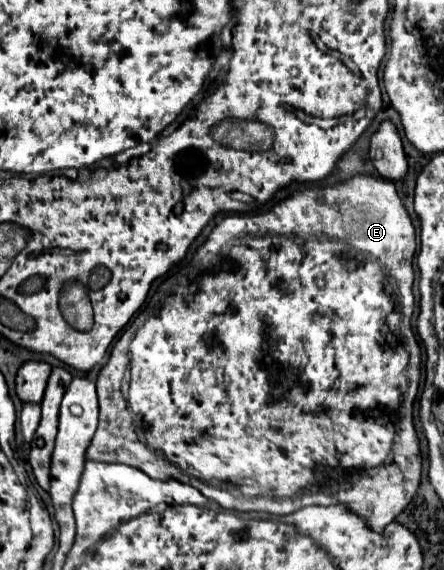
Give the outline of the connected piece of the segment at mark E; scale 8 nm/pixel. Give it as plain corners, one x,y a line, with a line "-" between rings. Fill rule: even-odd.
354,176
354,178
350,178
350,180
346,180
346,182
340,182
338,186
332,186
332,188
324,188
324,190
314,190
314,188
310,188
310,190
302,190
302,192
296,192
296,194
292,194
290,198
286,198
286,200
282,200
282,202
278,202
278,204
274,204
274,208
272,210
268,210
268,212
264,212
264,214
258,214
258,216
244,216
244,214
230,214
230,216
226,216
224,220
220,220
218,222
218,226
210,232
210,236
208,236
208,240
206,240
206,244
196,252
196,260
192,260
190,264
186,264
186,266
182,266
176,274
172,274
172,276
168,276
164,282
162,282
162,286
158,288
158,292
156,292
156,296
150,300
150,316
148,316
148,320
146,320
146,324
135,332
134,326
130,326
128,329
124,331
124,334
118,338
118,342
114,344
114,348
112,348
112,354
110,354
110,360
106,362
106,366
100,370
100,374
98,374
98,380
96,380
96,394
98,394
98,406
100,406
100,424
98,424
98,430
96,430
96,434
94,434
94,438
92,438
92,442
90,442
90,446
88,446
88,450
86,450
86,458
88,460
98,460
98,462
120,462
120,464
128,464
128,466
134,466
134,468
138,468
138,470
142,470
142,472
146,472
148,476
152,476
152,478
176,478
176,480
180,480
180,482
184,482
184,484
190,484
190,486
194,486
194,488
198,488
206,498
210,498
210,500
214,500
214,502
218,502
220,506
224,506
224,508
232,508
232,510
240,510
240,512
248,512
248,510
260,510
260,512
270,512
270,514
278,514
278,516
282,516
282,514
290,514
290,512
294,512
294,510
298,510
300,506
308,506
308,504
324,504
324,506
328,506
328,504
348,504
348,506
352,506
352,510
356,510
360,516
364,516
364,518
368,518
368,524
372,524
372,528
374,530
384,530
384,526
386,524
390,524
406,506
408,506
408,502
412,500
412,496
416,494
416,490
418,490
418,486
420,486
420,462
422,462
422,458
420,458
420,448
418,448
418,440
416,440
416,430
414,430
414,424
412,424
412,404
414,404
414,398
416,398
416,390
418,390
418,380
420,380
420,348
418,348
418,342
416,342
416,338
414,338
414,334
412,334
412,330
410,330
410,316
412,316
412,310
414,310
414,296
412,296
412,282
414,282
414,268
412,268
412,260
414,260
414,252
416,252
416,230
414,230
414,224
412,224
412,220
410,220
410,216
408,216
408,212
406,212
406,208
404,208
404,204
400,202
400,198
398,198
398,194
396,194
396,188
394,188
394,184
392,182
388,182
388,180
376,180
376,178
372,178
372,176
-
280,234
296,234
296,236
308,236
308,238
280,238
-
332,240
344,240
344,242
348,242
350,246
356,246
356,250
360,250
360,252
364,252
364,254
368,254
368,256
372,256
372,258
376,258
384,268
386,268
386,272
388,272
388,276
392,276
394,280
396,280
396,286
398,286
398,294
400,294
400,306
402,306
402,312
398,312
398,308
396,308
396,304
394,304
394,300
384,292
384,270
382,270
382,266
378,264
378,262
372,262
372,258
364,258
360,252
356,252
354,248
350,248
348,244
344,244
344,242
332,242
-
176,286
182,286
182,306
176,306
-
398,324
400,324
400,330
402,330
402,336
404,336
404,346
408,346
408,352
404,350
404,346
400,346
398,344
398,340
396,340
396,336
394,334
385,334
385,328
388,326
388,330
394,330
394,328
398,328
-
130,350
132,350
132,376
130,376
130,408
134,410
134,414
136,414
136,418
140,420
138,422
138,428
140,428
140,440
138,440
138,436
136,436
136,432
134,432
134,428
132,428
132,418
130,418
130,412
128,412
128,404
126,404
126,400
124,400
124,396
122,396
122,382
126,374
126,370
128,368
128,362
130,362
-
200,480
206,480
206,482
210,482
210,484
214,484
214,480
216,480
216,484
234,484
234,486
238,486
240,490
224,490
224,488
214,488
214,486
208,486
208,484
204,484
204,482
200,482

